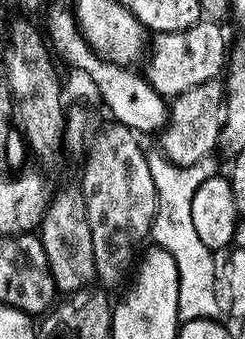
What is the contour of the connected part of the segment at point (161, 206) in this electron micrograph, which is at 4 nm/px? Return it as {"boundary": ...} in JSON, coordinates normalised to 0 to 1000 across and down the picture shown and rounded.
{"boundary":[[[653,445],[612,448],[604,466],[616,528],[633,528],[641,566],[616,711],[629,726],[678,735],[727,788],[727,941],[751,953],[898,938],[894,882],[878,876],[878,746],[820,714],[812,690],[796,684],[796,658],[780,649],[780,587],[796,587],[812,540],[861,528],[890,507],[882,472],[837,463],[780,493],[731,493],[682,472]]]}

